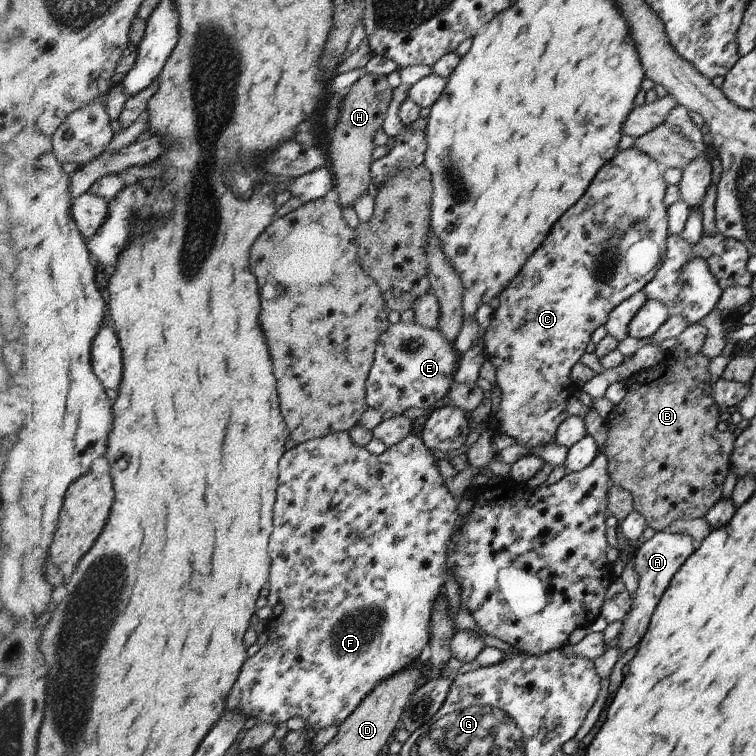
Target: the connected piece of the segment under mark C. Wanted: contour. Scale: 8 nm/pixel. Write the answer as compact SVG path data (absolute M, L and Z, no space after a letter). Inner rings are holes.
M635 146L618 152L615 159L606 164L595 177L591 187L587 189L588 196L584 196L584 200L580 200L580 204L576 204L576 208L572 208L572 212L568 212L568 216L564 216L564 220L560 220L560 224L556 224L556 228L552 228L552 236L548 236L548 240L544 240L544 244L534 252L532 260L528 260L524 264L519 275L507 285L503 293L498 295L501 305L494 314L493 322L486 330L483 344L485 345L487 360L496 367L495 386L498 388L498 392L495 399L498 400L499 406L493 412L494 420L498 422L499 434L506 434L514 438L515 444L532 449L533 447L556 443L555 435L558 426L567 418L564 410L566 410L566 398L568 396L564 392L566 392L566 386L570 384L570 370L586 353L586 347L591 342L595 330L600 326L605 326L611 313L624 300L630 299L642 291L658 275L666 253L668 228L666 228L666 206L662 202L667 182L664 182L656 164L651 157L640 152Z

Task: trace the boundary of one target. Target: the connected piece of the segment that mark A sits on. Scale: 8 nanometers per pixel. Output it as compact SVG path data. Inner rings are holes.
M656 531L656 534L646 540L638 552L634 560L634 571L638 574L638 588L631 598L631 610L628 612L626 619L622 620L622 630L617 636L620 658L631 648L634 648L643 641L643 637L647 635L647 629L650 627L655 609L659 607L661 600L671 581L680 568L687 563L688 556L692 556L694 546L692 546L692 538L686 534L666 534L663 531Z

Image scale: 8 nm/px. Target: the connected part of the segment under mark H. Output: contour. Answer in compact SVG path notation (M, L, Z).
M367 73L347 90L348 94L339 102L339 116L330 132L330 164L335 178L335 187L339 203L344 207L353 207L355 201L368 195L371 181L372 154L375 149L375 133L382 128L385 117L393 100L393 89L384 76Z

